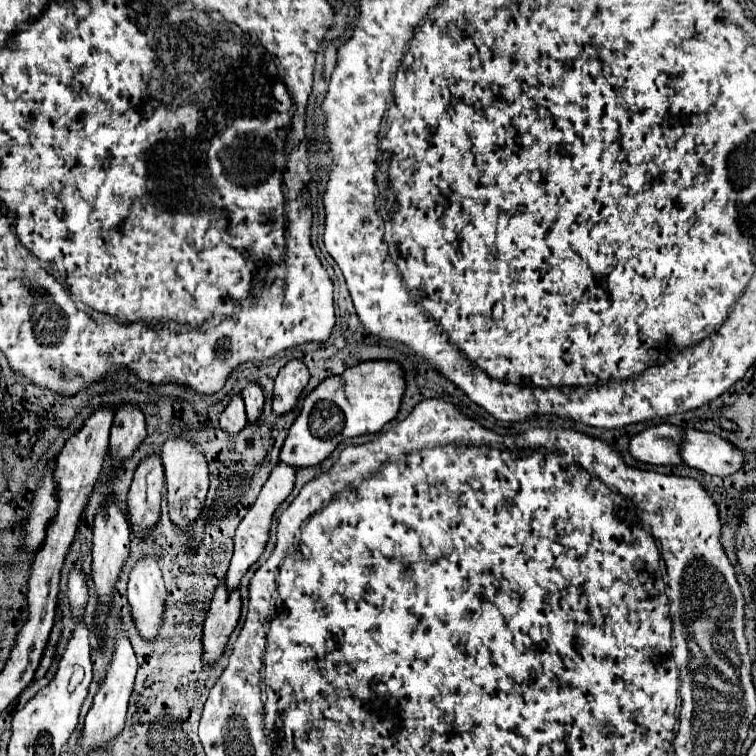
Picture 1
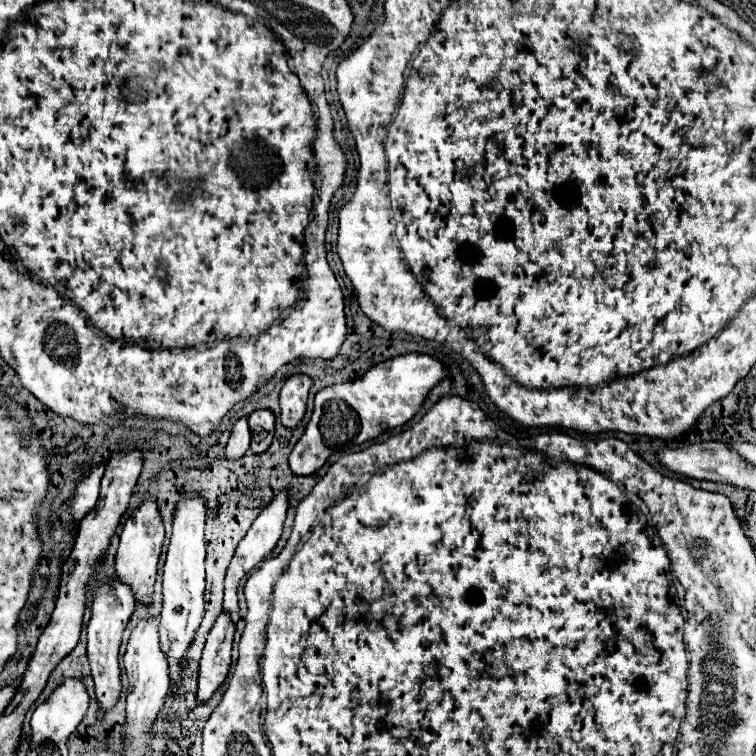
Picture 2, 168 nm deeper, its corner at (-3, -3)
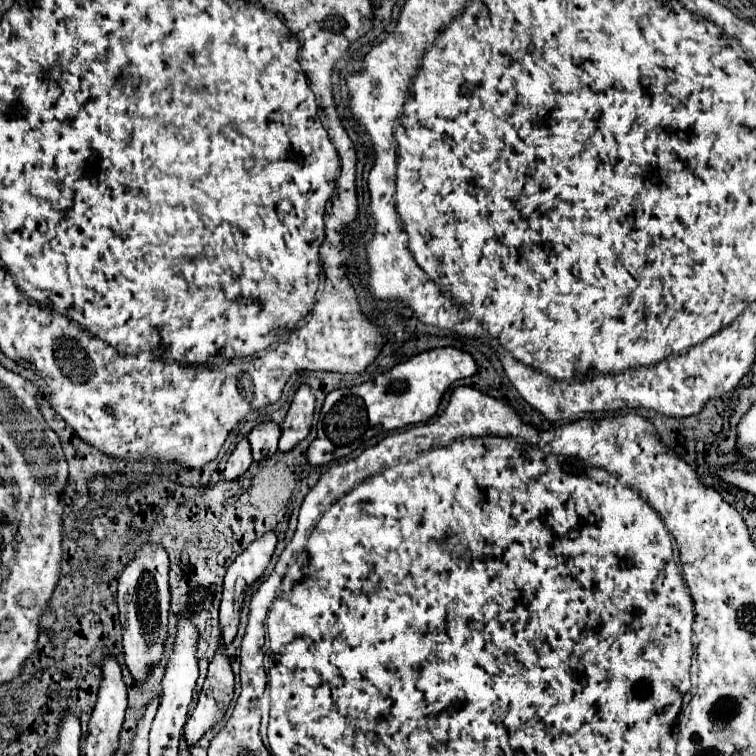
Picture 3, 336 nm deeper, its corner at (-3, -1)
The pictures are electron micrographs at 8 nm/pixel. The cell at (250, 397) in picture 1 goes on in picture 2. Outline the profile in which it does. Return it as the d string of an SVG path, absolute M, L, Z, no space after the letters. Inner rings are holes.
M258 409L258 411L250 413L248 423L250 423L250 431L252 431L250 449L254 453L264 453L274 437L274 413L270 409Z

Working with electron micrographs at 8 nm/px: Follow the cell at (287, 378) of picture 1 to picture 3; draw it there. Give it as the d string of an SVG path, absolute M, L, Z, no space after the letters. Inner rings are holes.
M300 385L290 405L290 411L282 423L282 437L280 437L280 453L292 451L306 435L310 433L314 419L314 395L308 385Z

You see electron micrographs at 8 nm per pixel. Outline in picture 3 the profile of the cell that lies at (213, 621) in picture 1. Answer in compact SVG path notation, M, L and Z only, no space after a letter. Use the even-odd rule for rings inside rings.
M220 643L220 649L216 651L208 667L208 675L198 705L184 725L184 739L188 747L196 745L202 739L202 735L226 715L232 697L234 697L234 673L230 667L230 659L224 655L224 645Z

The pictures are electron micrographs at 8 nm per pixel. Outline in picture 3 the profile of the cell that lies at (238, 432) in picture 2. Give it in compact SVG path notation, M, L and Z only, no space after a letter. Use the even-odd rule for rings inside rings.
M242 439L236 449L232 451L228 463L226 463L226 469L224 469L224 479L226 481L234 481L238 479L240 475L244 475L248 471L252 463L252 453L250 453L250 443L248 439Z

